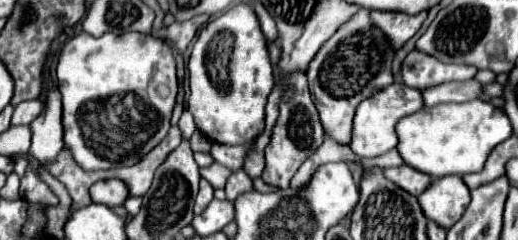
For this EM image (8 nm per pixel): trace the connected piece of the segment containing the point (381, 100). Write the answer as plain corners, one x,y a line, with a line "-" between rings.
403,81
391,83
387,89
381,89
379,93
375,93
359,103
359,109
355,111
355,117
353,117
353,135
351,135
349,147
359,157
377,157
377,155
387,153
389,149
393,149
397,145
395,123
401,117
411,115
419,109
423,109
423,99
421,99
419,89
407,87
407,85
403,85

